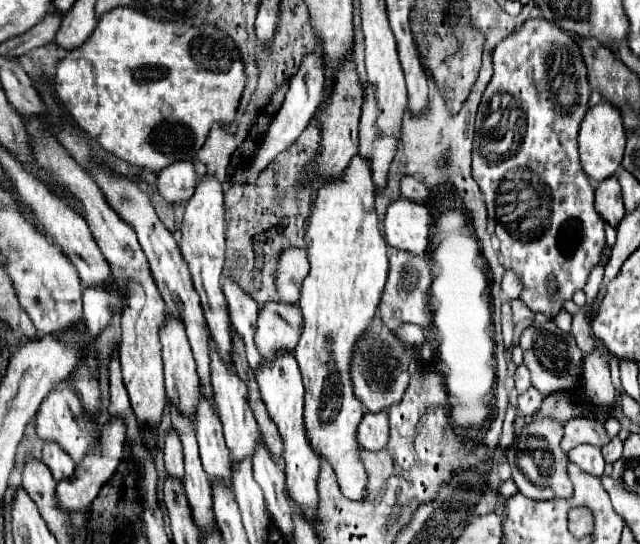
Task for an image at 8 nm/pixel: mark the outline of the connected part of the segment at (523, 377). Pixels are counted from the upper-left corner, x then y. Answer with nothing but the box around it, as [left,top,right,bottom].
[515,364,531,394]

